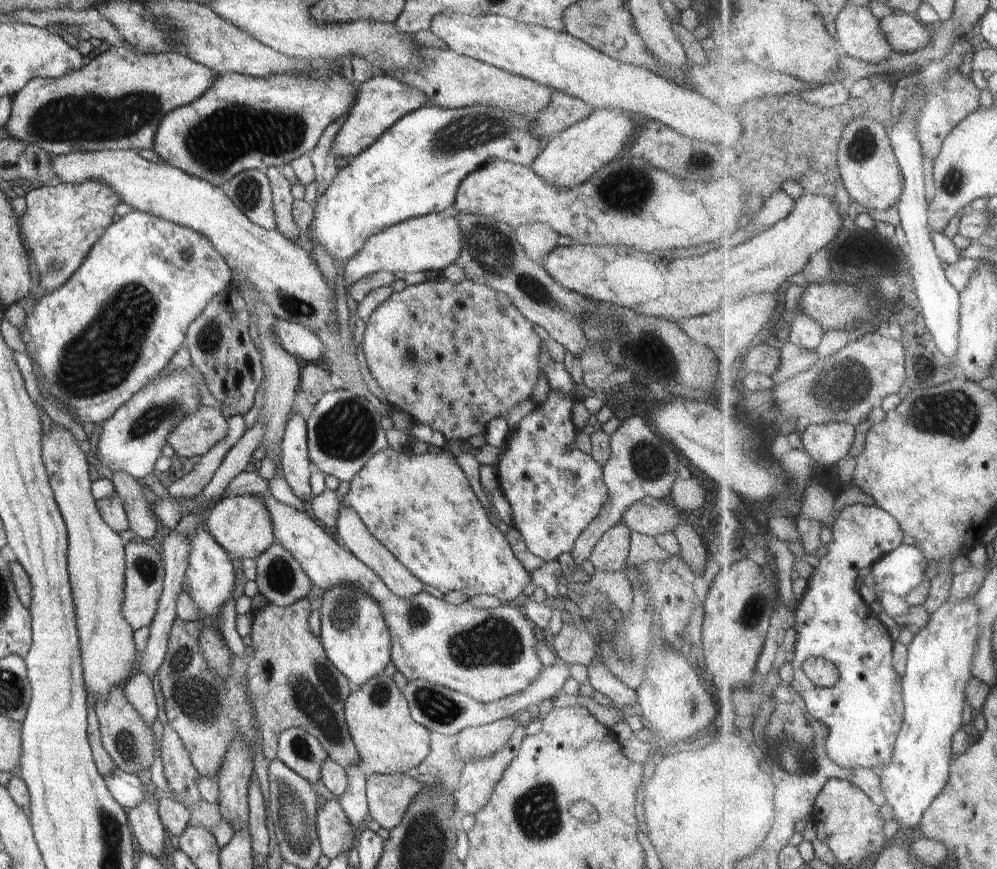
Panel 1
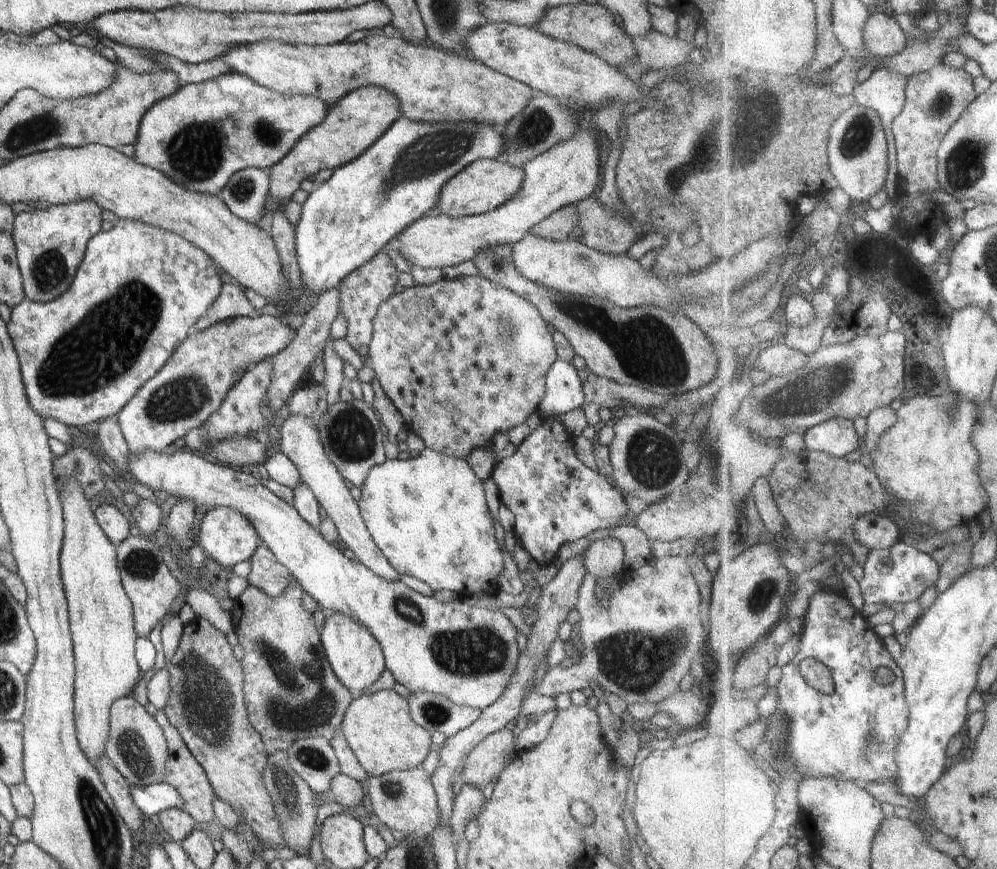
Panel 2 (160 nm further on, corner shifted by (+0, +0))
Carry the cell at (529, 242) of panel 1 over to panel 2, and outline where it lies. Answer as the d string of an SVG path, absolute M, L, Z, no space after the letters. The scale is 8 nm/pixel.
M566 205L539 222L530 233L551 241L565 241L578 225L579 212L576 205Z

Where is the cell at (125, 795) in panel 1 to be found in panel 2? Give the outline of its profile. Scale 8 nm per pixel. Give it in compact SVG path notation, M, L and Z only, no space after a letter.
M166 782L146 785L142 787L131 786L134 804L151 819L166 809L182 809L184 800L181 794Z

